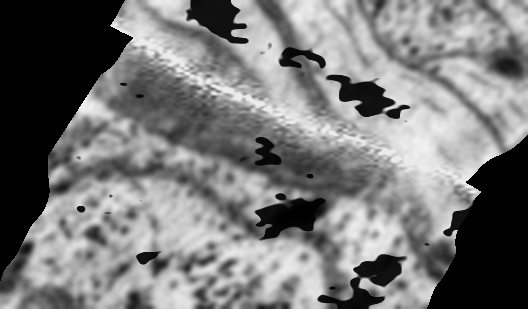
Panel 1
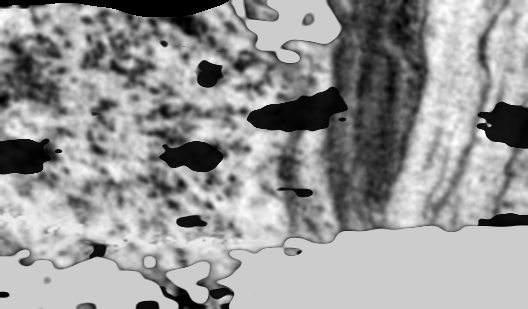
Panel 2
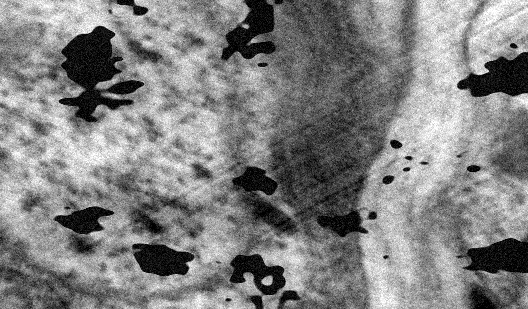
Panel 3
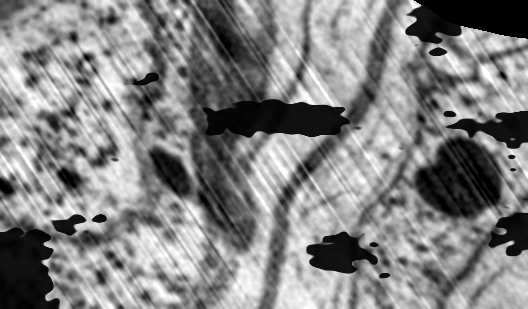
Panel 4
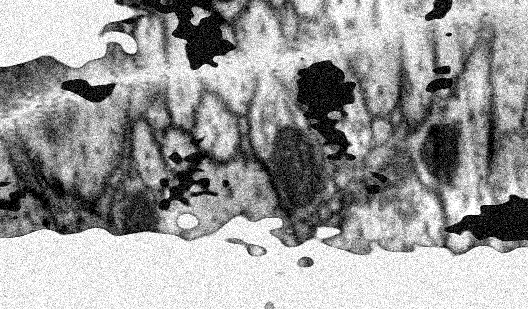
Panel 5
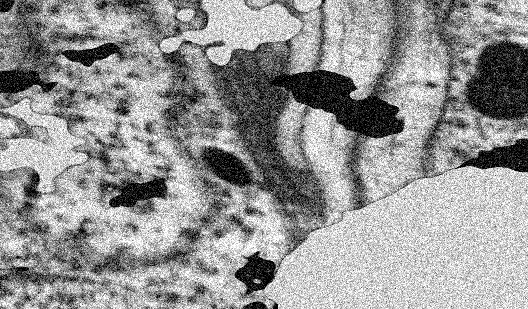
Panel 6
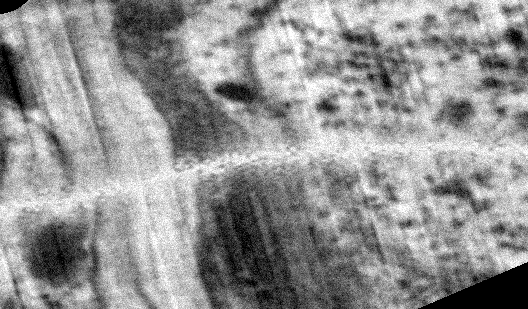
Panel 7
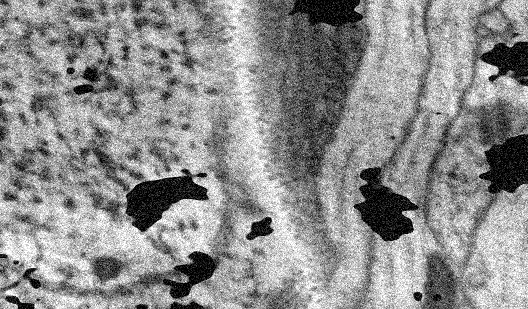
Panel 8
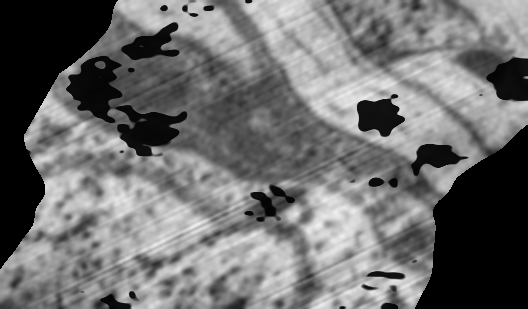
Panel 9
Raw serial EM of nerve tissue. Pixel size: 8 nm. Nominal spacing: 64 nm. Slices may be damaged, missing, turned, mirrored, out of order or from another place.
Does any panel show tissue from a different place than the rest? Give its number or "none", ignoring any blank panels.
5

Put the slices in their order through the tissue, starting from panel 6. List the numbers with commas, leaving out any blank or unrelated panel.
6, 4, 1, 9, 3, 7, 8, 2

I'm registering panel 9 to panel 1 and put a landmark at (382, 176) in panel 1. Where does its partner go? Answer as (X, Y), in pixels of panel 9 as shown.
(340, 169)

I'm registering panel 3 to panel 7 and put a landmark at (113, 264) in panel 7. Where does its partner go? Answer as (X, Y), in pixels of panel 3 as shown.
(482, 117)

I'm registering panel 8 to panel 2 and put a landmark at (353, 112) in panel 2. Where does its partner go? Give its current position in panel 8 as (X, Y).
(291, 75)

